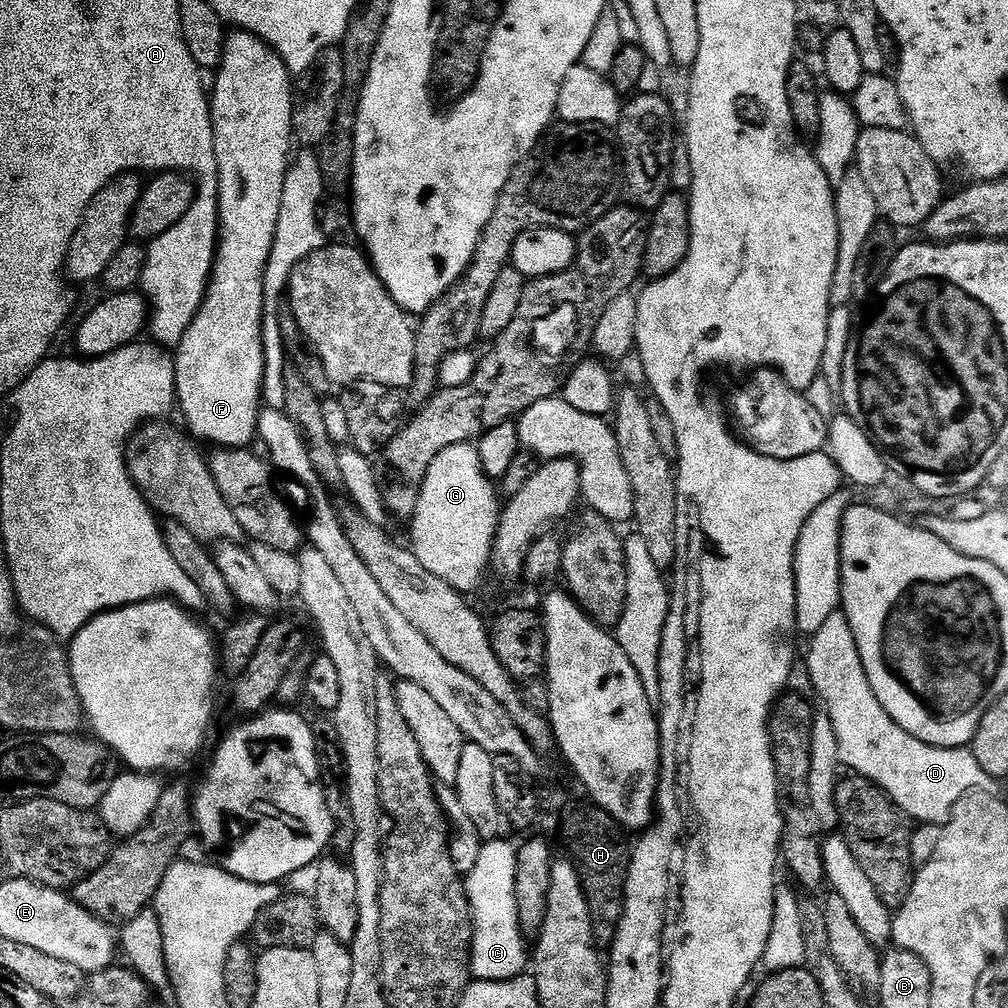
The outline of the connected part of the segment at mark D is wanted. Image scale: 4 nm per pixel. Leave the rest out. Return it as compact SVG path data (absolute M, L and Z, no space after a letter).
M841 610L830 614L830 618L822 626L822 630L818 630L810 638L810 656L807 658L806 667L808 672L812 675L812 684L816 687L816 692L820 695L820 700L825 704L826 713L833 723L834 730L837 732L838 750L840 751L840 763L845 769L853 768L857 777L863 778L865 781L871 782L887 793L888 799L896 806L903 806L902 804L920 804L920 824L940 824L947 821L952 814L952 809L955 808L956 803L966 795L975 791L977 792L992 792L994 786L994 778L990 774L986 774L986 770L982 770L982 766L978 766L978 758L974 758L974 754L967 748L935 748L926 742L922 742L918 738L914 738L906 730L902 730L902 726L898 726L894 722L894 718L890 718L890 714L886 714L886 710L882 706L882 702L878 702L878 698L874 694L874 690L870 686L870 682L866 678L866 670L862 666L862 658L858 654L858 646L854 634L850 630L850 622L846 618L846 614Z

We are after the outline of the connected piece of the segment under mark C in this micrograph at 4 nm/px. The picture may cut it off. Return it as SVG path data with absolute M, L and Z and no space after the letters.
M492 838L483 845L478 854L478 862L466 876L466 904L472 910L472 963L470 972L477 980L508 980L525 975L530 964L530 952L524 949L525 937L518 922L518 902L516 901L516 849L517 845L507 844L501 838Z

